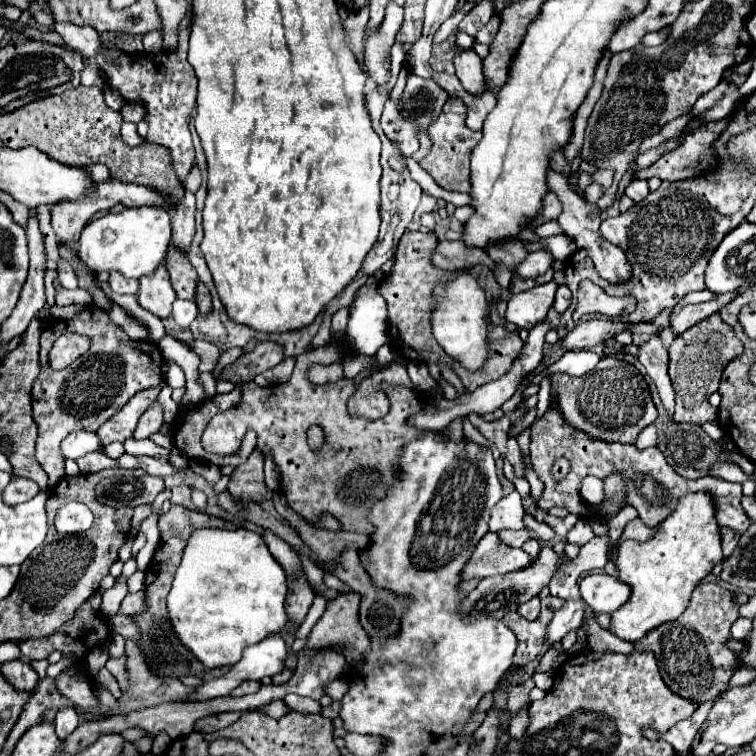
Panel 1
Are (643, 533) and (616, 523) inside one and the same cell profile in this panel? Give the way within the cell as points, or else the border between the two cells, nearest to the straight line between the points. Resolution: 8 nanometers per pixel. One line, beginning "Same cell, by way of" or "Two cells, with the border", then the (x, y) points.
Two cells, with the border (609, 554), (611, 553), (613, 544), (621, 537), (626, 525), (633, 519), (637, 518), (638, 516)

